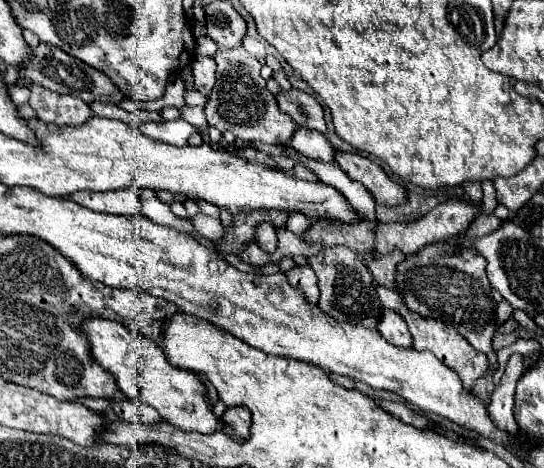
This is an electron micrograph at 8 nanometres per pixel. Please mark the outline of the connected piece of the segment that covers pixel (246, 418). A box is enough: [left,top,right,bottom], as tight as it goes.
[222,405,252,439]

